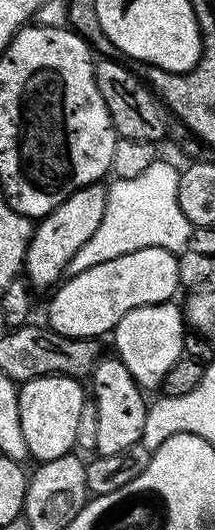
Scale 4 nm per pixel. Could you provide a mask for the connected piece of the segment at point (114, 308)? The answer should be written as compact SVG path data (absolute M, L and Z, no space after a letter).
M141 247L141 251L129 251L129 255L117 255L117 259L105 259L105 263L97 263L97 267L89 267L89 271L70 274L54 290L56 293L52 295L51 306L47 309L46 324L56 333L66 337L99 339L102 338L102 333L110 334L116 323L125 315L129 315L129 311L142 305L156 305L162 301L172 300L178 289L181 289L178 256L170 249Z

